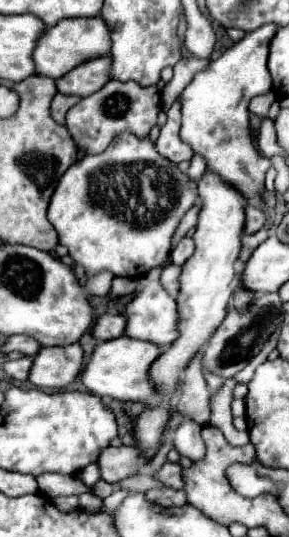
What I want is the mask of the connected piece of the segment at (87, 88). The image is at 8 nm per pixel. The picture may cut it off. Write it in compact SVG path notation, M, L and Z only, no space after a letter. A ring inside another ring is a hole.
M108 57L90 59L86 63L80 63L78 67L74 67L74 71L68 71L66 75L58 77L56 87L64 95L86 97L108 83L108 69L110 69Z

